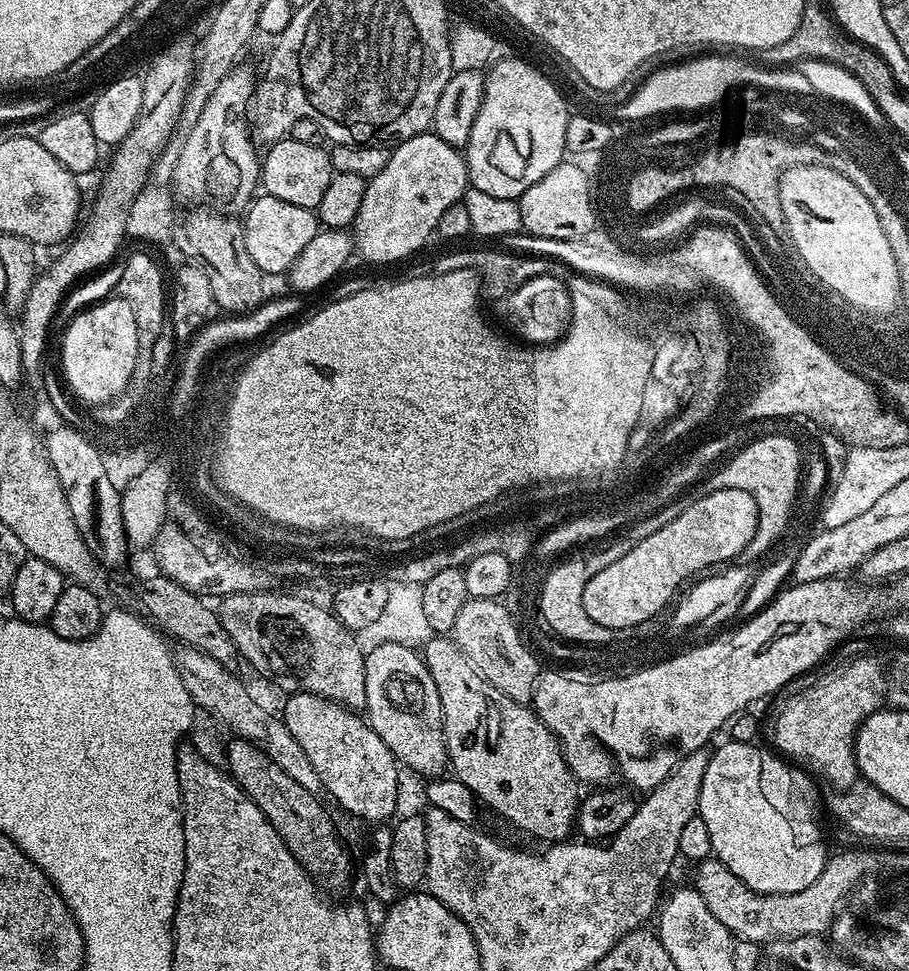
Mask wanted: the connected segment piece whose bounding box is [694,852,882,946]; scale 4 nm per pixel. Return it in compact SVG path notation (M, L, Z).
M840 852L837 856L829 855L824 872L817 880L810 882L806 890L798 890L794 894L762 894L750 890L750 886L746 886L734 874L730 874L730 870L722 861L709 858L695 865L694 887L698 894L702 894L702 902L706 902L710 914L714 914L714 918L718 918L718 922L722 922L722 926L726 926L726 930L730 930L736 940L749 940L764 946L771 941L782 940L789 936L815 936L827 933L833 927L832 909L835 909L840 896L844 896L844 893L851 895L860 881L874 871L881 860L882 856L876 852Z

